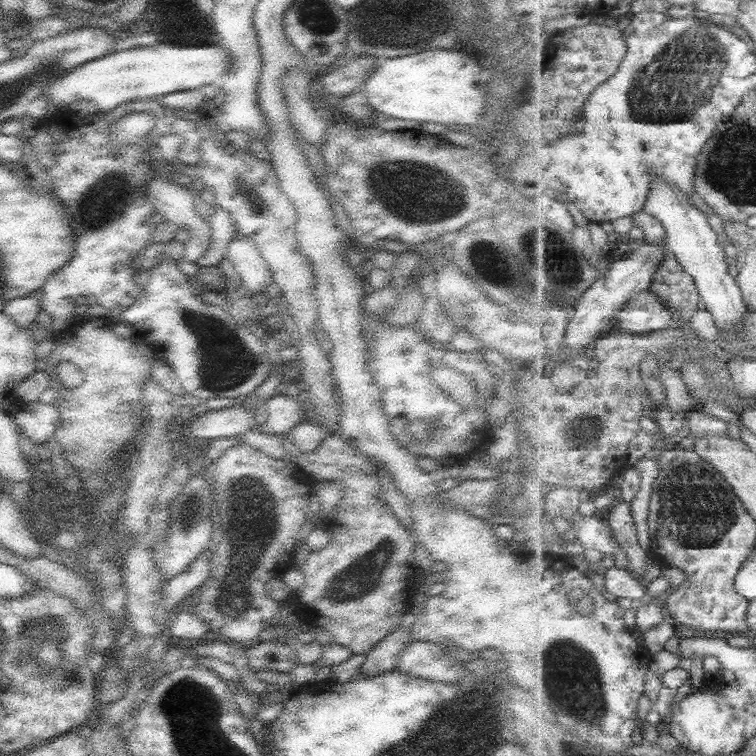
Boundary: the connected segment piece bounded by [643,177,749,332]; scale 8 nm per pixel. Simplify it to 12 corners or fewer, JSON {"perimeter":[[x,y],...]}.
{"perimeter":[[655,177],[643,211],[721,332],[749,308],[707,215]]}

